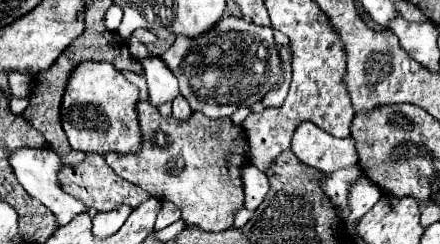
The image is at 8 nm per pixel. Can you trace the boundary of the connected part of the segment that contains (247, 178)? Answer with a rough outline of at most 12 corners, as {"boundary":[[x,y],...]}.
{"boundary":[[250,162],[242,174],[244,206],[255,210],[269,190],[267,176]]}

